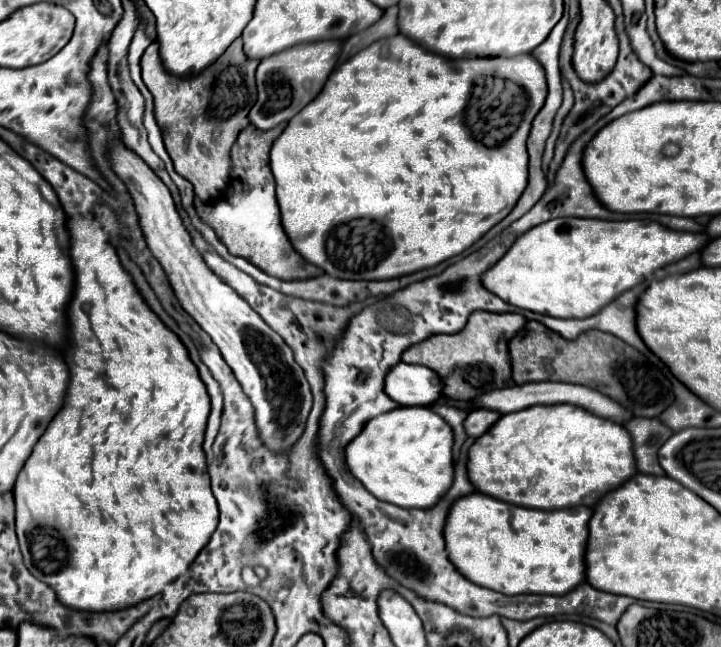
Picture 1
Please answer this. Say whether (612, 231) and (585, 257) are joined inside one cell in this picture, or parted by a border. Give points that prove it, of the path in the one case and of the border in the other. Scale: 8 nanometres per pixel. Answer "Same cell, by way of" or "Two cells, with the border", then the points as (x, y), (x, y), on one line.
Same cell, by way of (600, 249)

